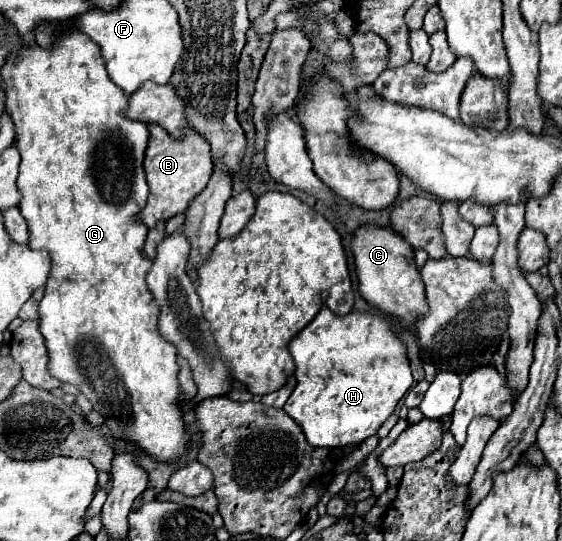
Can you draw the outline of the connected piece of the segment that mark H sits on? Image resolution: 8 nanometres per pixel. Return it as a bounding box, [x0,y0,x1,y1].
[284,307,412,447]

